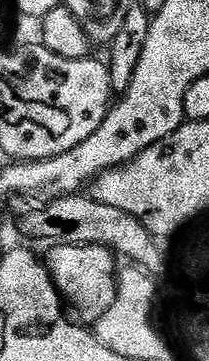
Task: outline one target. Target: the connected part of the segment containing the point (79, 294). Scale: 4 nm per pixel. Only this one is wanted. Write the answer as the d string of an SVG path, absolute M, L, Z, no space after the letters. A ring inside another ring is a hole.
M56 245L46 255L46 266L56 283L63 302L77 311L79 322L84 325L95 325L103 314L114 303L117 286L117 256L106 247L75 247L74 245Z

